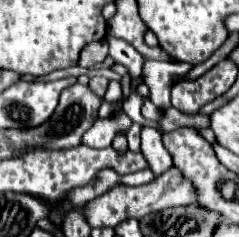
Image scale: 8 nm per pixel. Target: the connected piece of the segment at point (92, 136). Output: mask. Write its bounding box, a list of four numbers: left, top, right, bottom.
[82,112,132,148]

